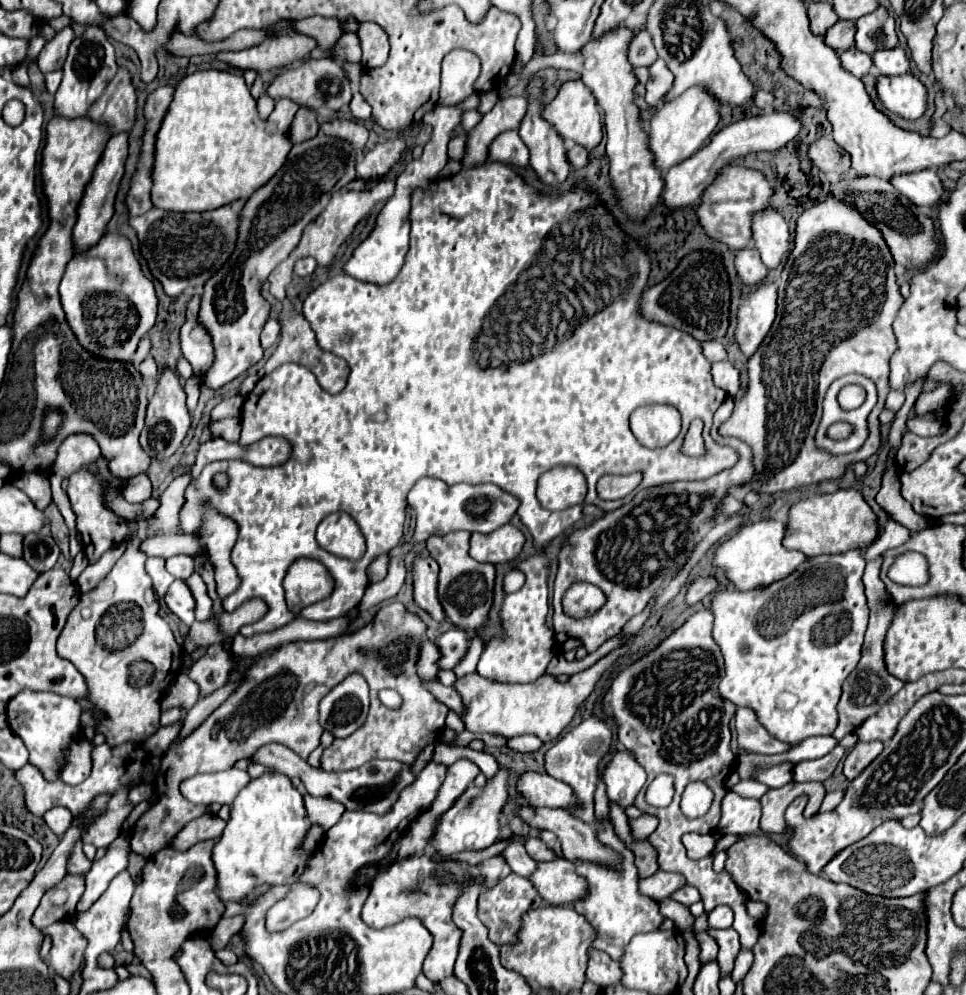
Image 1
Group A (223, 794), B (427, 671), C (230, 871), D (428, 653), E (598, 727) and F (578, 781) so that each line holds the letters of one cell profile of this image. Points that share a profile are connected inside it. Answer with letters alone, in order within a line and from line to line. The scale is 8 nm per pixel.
A
B D
C
E F

